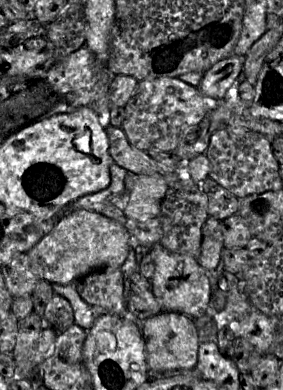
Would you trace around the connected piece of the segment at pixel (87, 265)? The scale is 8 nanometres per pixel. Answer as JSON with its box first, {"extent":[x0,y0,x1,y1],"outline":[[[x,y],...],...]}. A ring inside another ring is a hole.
{"extent":[27,210,131,284],"outline":[[[76,210],[64,216],[27,255],[39,279],[49,283],[75,284],[95,270],[121,269],[131,243],[125,226],[95,211]]]}

